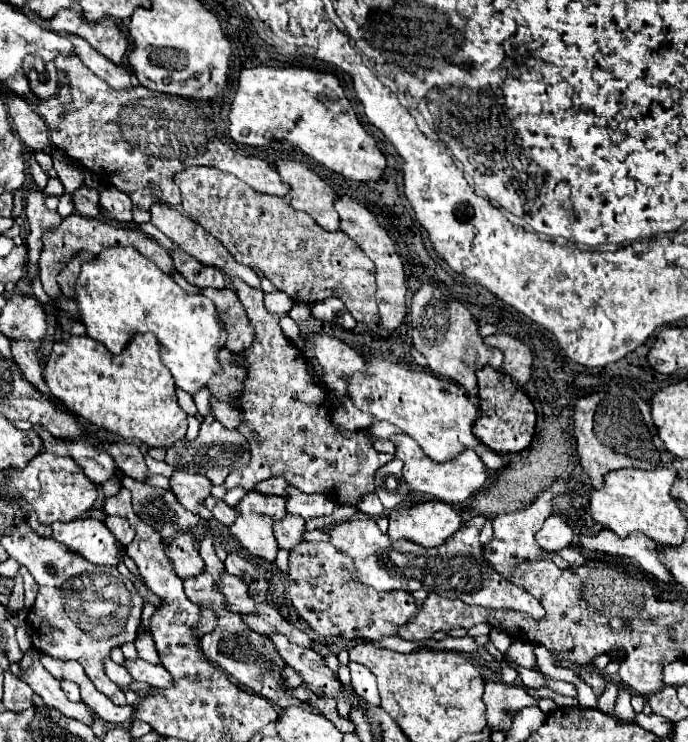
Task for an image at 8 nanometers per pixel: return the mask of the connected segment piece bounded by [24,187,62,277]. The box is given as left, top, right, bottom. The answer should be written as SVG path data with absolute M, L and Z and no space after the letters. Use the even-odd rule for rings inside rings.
M30 187L26 191L24 197L24 211L26 211L26 219L30 223L30 233L28 233L28 277L34 277L34 273L38 271L38 259L40 259L40 233L44 233L44 229L52 229L52 225L60 225L62 217L58 215L58 211L50 211L44 203L46 195L42 191L38 191L36 187Z

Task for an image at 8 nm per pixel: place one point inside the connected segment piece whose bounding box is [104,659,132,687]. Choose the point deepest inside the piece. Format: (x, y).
(119, 675)

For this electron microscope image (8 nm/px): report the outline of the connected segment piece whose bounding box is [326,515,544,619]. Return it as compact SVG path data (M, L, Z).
M476 515L464 521L464 525L452 535L452 539L436 549L426 549L412 541L390 541L388 535L378 529L374 519L350 519L330 527L326 533L330 537L330 543L354 561L354 581L360 585L374 587L376 591L404 589L412 593L424 589L428 593L440 593L440 597L460 599L466 605L524 611L534 619L544 617L544 607L540 605L540 601L536 601L536 597L500 577L484 561L482 545L478 541L484 521L484 515Z

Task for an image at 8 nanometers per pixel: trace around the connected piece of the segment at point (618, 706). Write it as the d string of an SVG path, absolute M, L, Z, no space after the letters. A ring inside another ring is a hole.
M620 689L618 693L618 699L616 699L615 708L614 708L614 717L624 721L624 723L634 722L636 712L634 711L631 704L632 695L624 689Z

